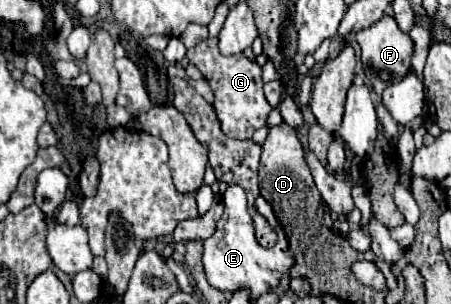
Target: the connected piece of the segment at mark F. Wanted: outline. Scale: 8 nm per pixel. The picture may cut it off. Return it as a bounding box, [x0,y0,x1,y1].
[350,16,414,94]

